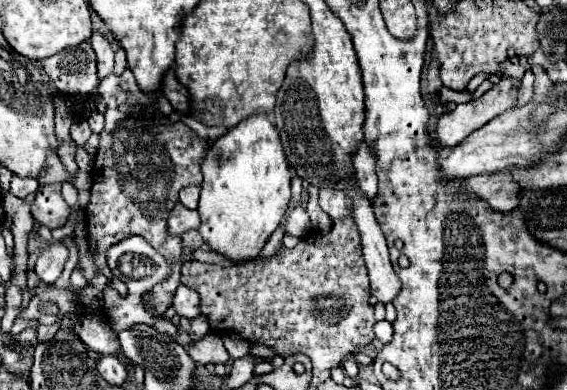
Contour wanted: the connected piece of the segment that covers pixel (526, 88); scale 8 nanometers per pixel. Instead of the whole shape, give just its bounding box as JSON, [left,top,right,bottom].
[513,56,535,108]

